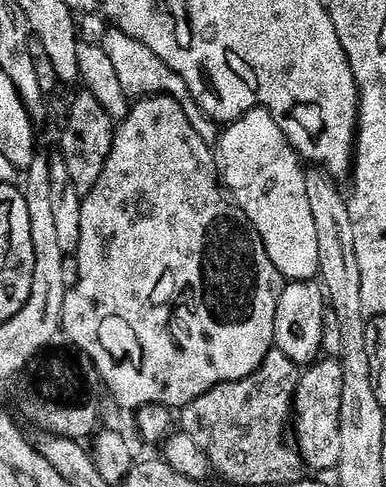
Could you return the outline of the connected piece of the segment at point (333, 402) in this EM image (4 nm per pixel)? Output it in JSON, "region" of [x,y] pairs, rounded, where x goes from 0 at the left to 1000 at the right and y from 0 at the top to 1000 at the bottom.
{"region":[[[873,735],[832,741],[806,747],[777,772],[759,828],[762,901],[801,965],[850,967],[868,965],[886,938],[883,840],[894,766],[889,743]]]}

